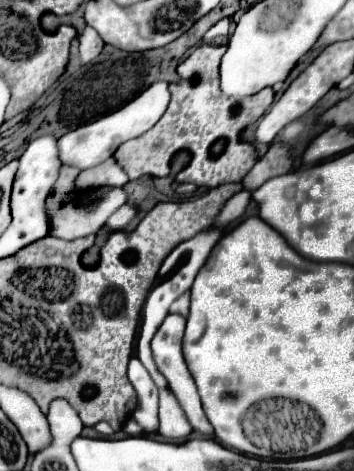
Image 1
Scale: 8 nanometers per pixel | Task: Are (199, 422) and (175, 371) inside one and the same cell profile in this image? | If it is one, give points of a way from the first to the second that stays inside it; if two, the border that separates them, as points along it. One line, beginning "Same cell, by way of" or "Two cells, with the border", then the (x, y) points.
Same cell, by way of (186, 397)

